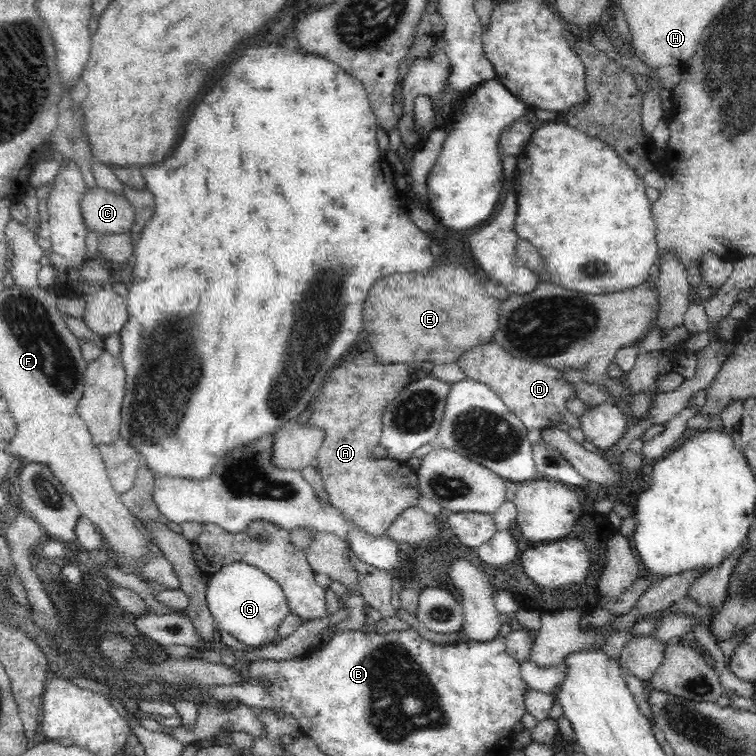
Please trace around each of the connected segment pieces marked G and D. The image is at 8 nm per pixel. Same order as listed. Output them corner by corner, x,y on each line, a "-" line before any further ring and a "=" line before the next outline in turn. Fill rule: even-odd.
236,562
208,576
206,600
217,629
224,629
246,646
256,648
278,640
278,629
290,612
283,590
265,572
=
493,340
462,353
456,363
466,375
466,379
480,382
497,394
507,409
520,419
528,432
542,432
562,426
565,423
568,400
579,400
578,392
573,385
563,378
564,372
542,363
512,356

